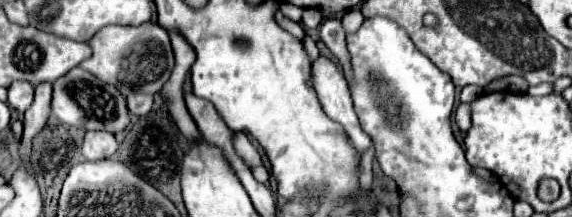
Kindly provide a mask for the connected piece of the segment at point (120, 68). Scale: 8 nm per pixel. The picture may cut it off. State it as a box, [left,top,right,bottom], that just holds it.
[80,22,174,96]

